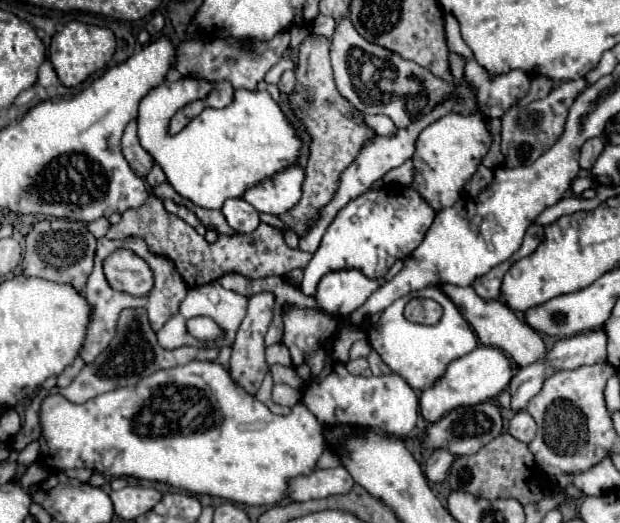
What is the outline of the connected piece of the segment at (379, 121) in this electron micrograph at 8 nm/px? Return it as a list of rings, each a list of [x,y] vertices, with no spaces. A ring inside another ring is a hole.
[[[361,115],[371,129],[375,129],[379,135],[395,135],[397,127],[389,117],[383,115]]]

